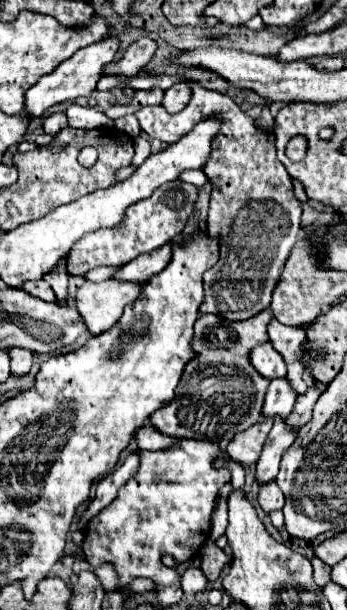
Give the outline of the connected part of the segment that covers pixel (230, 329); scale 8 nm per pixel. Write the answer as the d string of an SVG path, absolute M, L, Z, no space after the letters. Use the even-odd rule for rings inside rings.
M269 308L267 312L259 312L259 316L253 316L245 322L225 322L215 318L213 314L199 316L199 320L195 322L193 348L197 350L197 358L203 366L197 372L197 382L195 382L195 358L193 358L191 364L187 364L187 368L183 370L171 406L163 406L149 418L153 428L159 430L161 434L175 438L231 442L235 434L259 422L263 396L267 392L269 380L259 376L255 368L249 364L249 352L253 346L269 340L267 326L271 318L273 314ZM201 334L205 344L203 354L201 348L197 348L197 342L201 342Z

